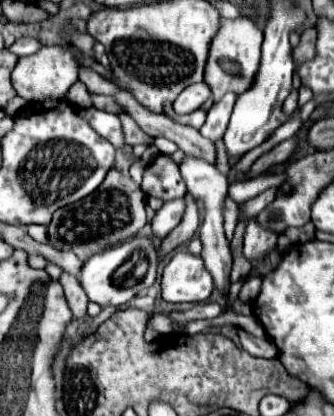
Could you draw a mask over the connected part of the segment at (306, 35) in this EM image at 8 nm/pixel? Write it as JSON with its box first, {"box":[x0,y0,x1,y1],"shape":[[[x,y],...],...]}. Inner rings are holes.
{"box":[291,29,317,65],"shape":[[[305,29],[301,33],[299,45],[293,47],[293,51],[291,51],[291,57],[295,59],[295,65],[299,65],[299,63],[309,61],[309,59],[315,57],[315,39],[317,39],[315,29]]]}

